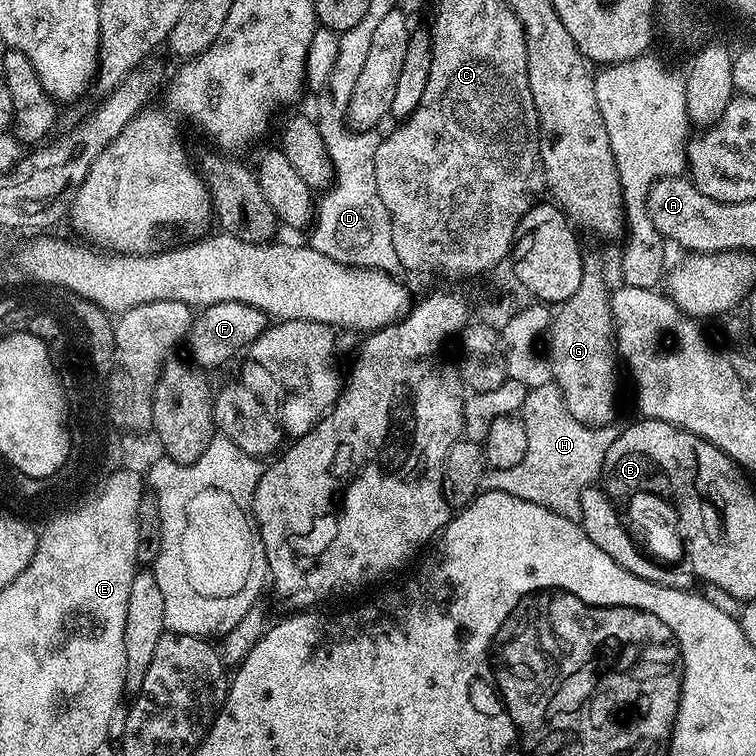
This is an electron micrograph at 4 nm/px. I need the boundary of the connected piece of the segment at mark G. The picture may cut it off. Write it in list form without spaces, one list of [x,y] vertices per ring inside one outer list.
[[[588,251],[583,257],[584,273],[582,282],[578,282],[578,290],[574,290],[574,294],[566,298],[551,317],[546,355],[552,361],[552,379],[560,387],[570,412],[583,424],[608,426],[616,416],[621,367],[612,326],[610,284],[604,281],[603,258]]]

